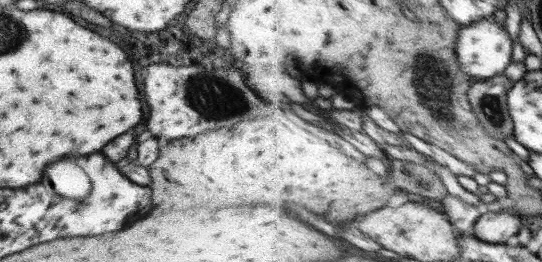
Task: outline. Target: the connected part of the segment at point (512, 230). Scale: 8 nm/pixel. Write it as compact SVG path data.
M483 210L481 219L474 227L474 236L486 243L504 244L508 239L520 233L523 223L518 216L507 212L489 212Z

